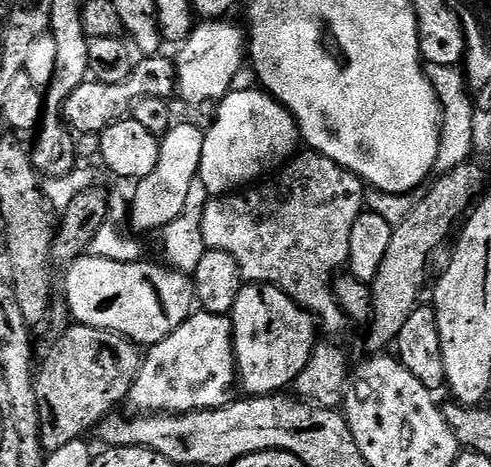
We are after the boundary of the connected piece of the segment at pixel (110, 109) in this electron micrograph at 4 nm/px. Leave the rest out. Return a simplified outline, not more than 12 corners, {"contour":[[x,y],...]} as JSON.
{"contour":[[176,62],[145,65],[126,82],[89,80],[68,97],[73,131],[99,135],[137,99],[178,90]]}

